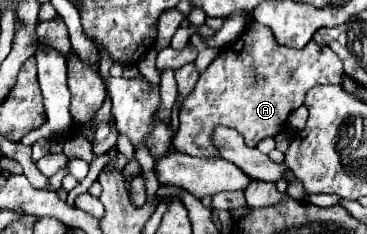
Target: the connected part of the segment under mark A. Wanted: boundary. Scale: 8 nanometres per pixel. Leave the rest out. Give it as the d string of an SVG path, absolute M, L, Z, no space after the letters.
M256 20L248 22L242 36L228 48L222 48L214 62L200 74L198 84L184 100L180 112L180 130L174 134L176 152L202 158L218 158L212 142L216 126L226 126L242 134L246 146L276 136L292 110L304 104L306 92L320 84L342 84L342 60L324 44L308 42L302 50L280 46L272 30Z

